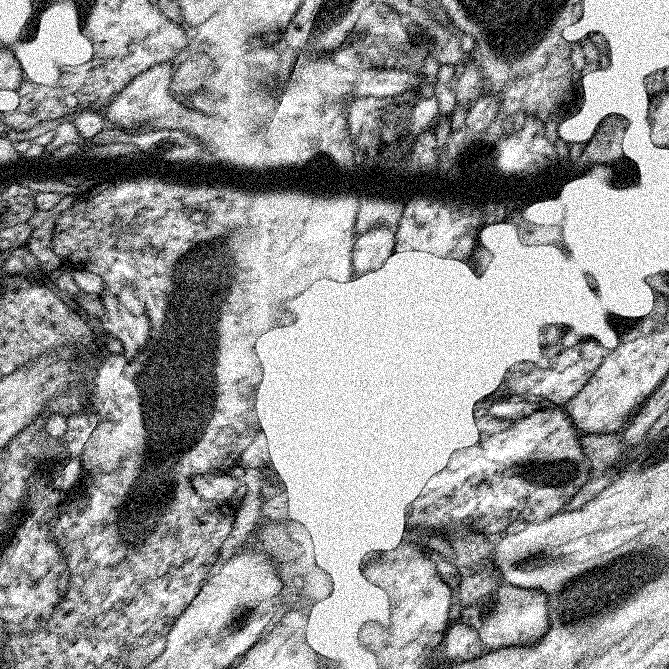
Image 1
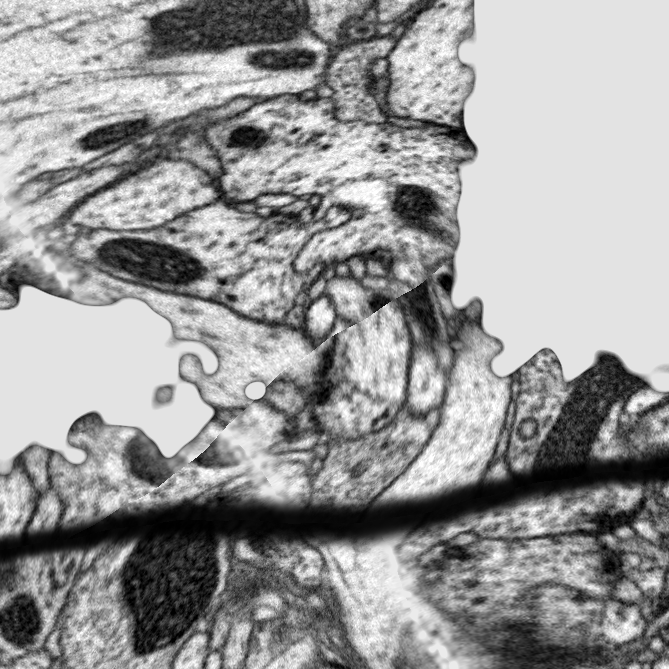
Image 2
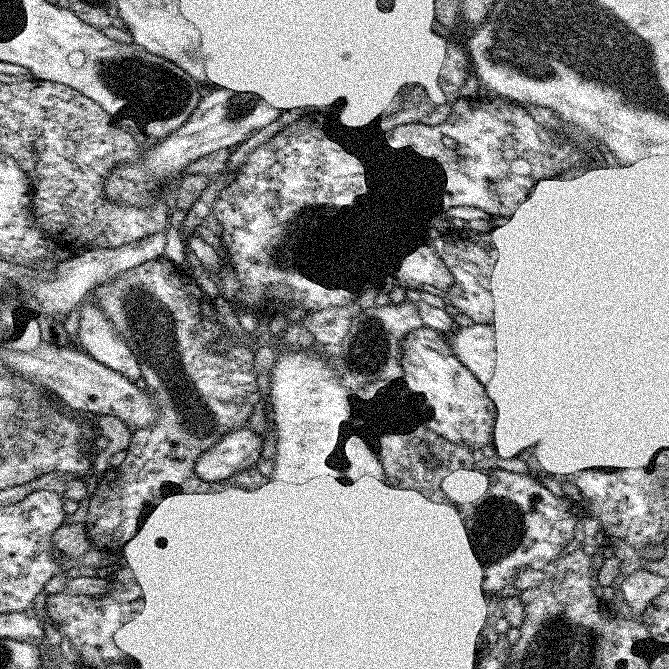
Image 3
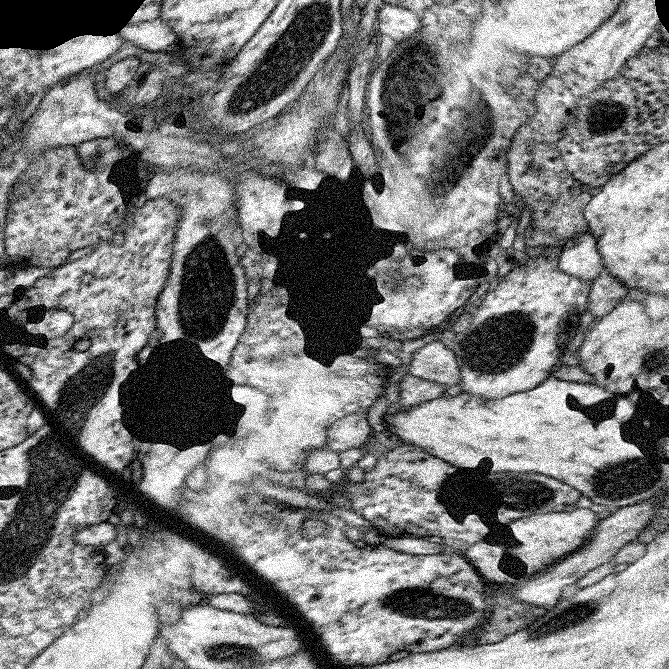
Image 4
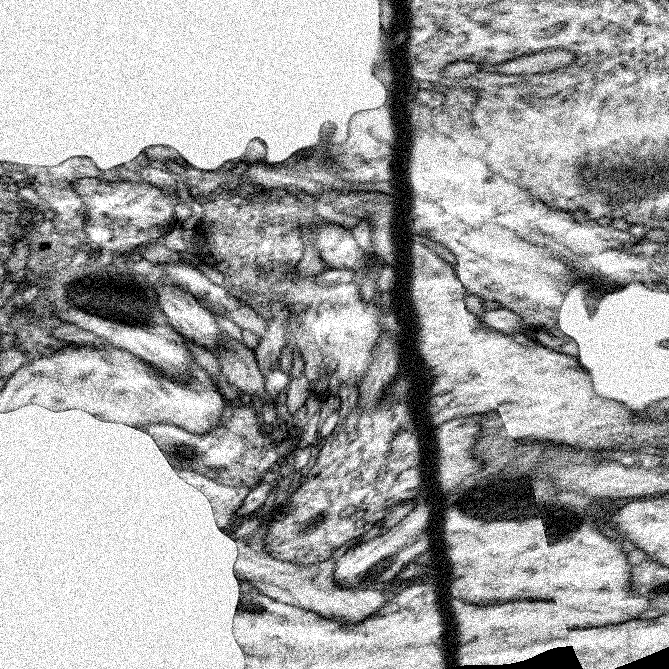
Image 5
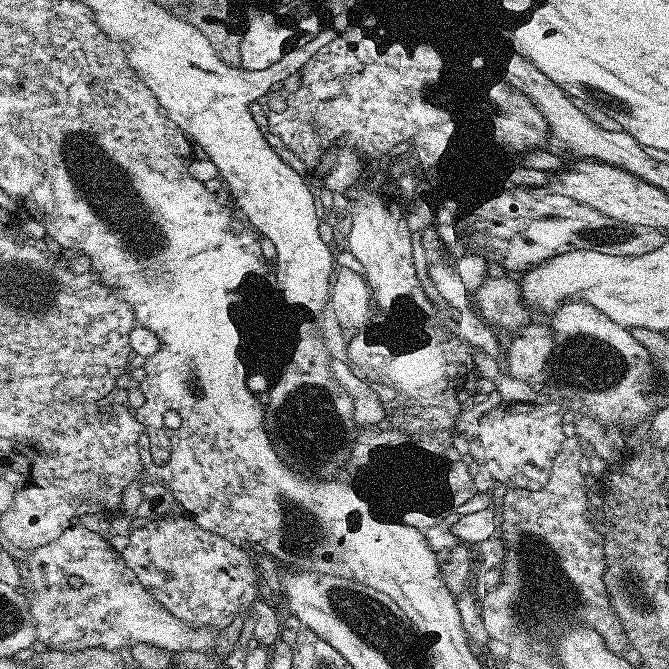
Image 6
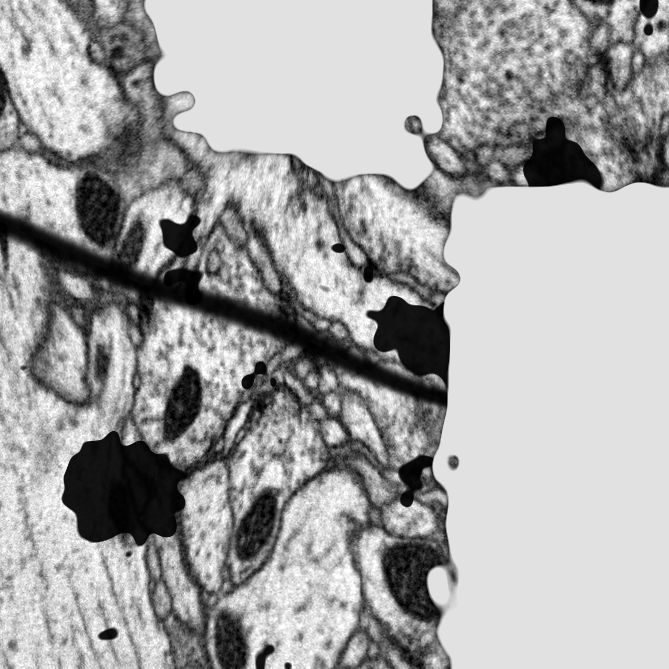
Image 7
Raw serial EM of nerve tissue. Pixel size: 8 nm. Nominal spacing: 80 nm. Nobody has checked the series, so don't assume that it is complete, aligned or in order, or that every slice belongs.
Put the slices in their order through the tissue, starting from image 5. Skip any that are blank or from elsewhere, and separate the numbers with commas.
5, 6, 7, 4, 1, 2, 3

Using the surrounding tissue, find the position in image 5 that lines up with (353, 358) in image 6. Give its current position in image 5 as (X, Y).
(295, 199)

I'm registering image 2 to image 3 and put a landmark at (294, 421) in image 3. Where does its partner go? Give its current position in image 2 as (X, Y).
(476, 452)

